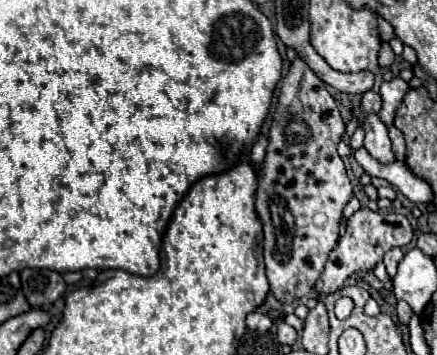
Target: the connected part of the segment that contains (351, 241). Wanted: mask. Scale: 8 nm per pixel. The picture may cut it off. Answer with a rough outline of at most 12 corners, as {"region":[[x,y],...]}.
{"region":[[358,210],[314,290],[336,292],[358,270],[412,240],[404,214]]}

